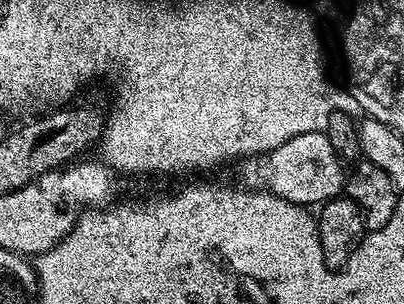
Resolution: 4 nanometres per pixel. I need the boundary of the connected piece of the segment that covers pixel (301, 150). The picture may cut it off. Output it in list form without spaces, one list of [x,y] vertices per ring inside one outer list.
[[[304,131],[302,137],[290,137],[285,143],[280,142],[278,149],[253,158],[248,165],[244,171],[245,188],[270,191],[305,209],[311,208],[311,203],[323,205],[344,190],[345,164],[324,131]]]

